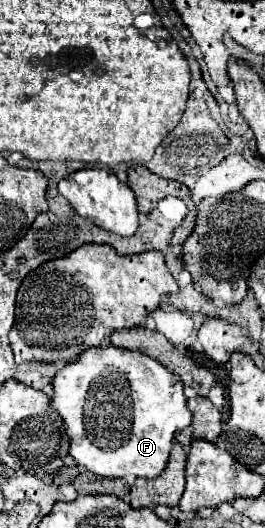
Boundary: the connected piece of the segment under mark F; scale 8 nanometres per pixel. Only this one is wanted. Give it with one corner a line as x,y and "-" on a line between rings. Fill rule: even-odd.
103,344
99,348
89,348
79,360
69,362
53,380
55,396
51,406
65,420
71,438
71,456
75,462
103,478
157,478
169,460
173,436
177,430
191,424
191,412
187,408
187,398
183,394
181,380
171,374
163,364
145,356
143,352
133,352
125,348
115,348

